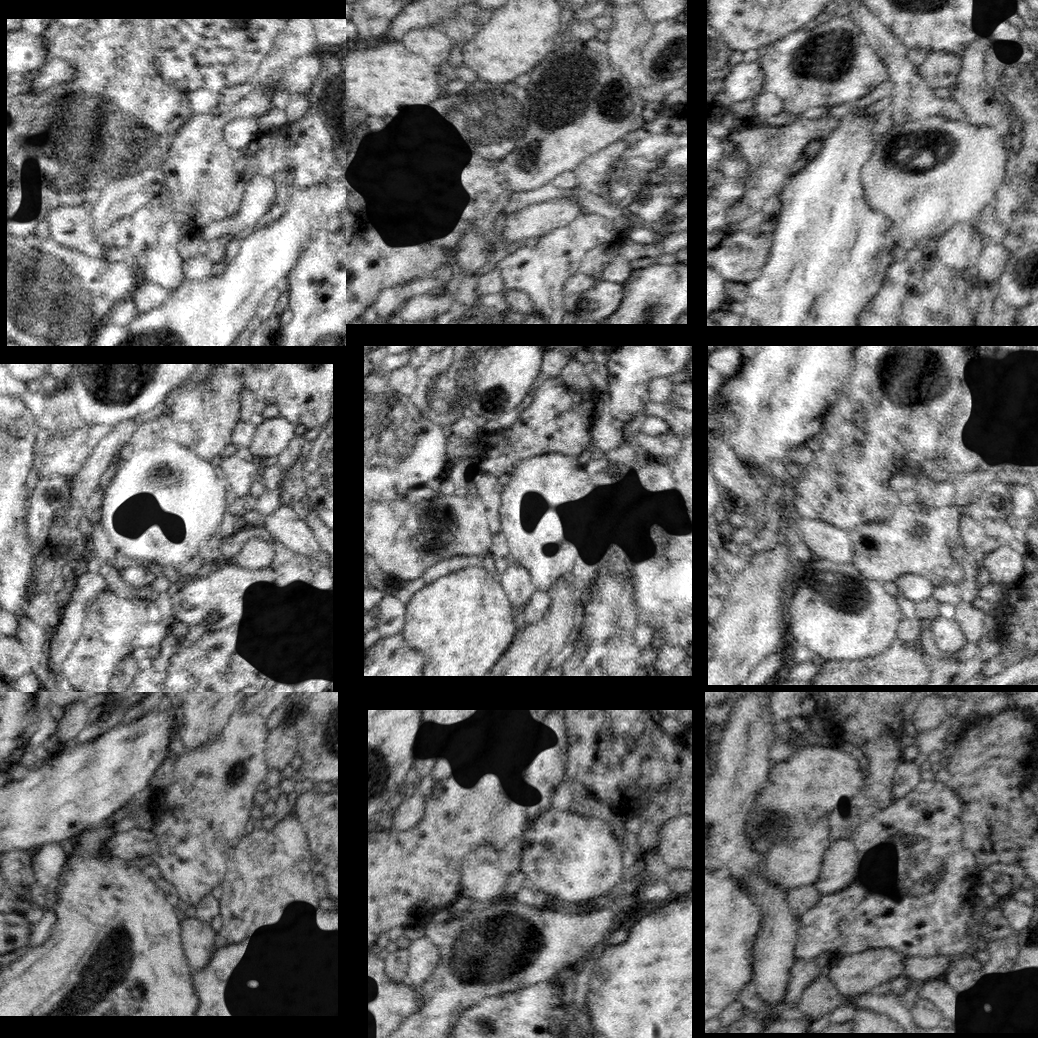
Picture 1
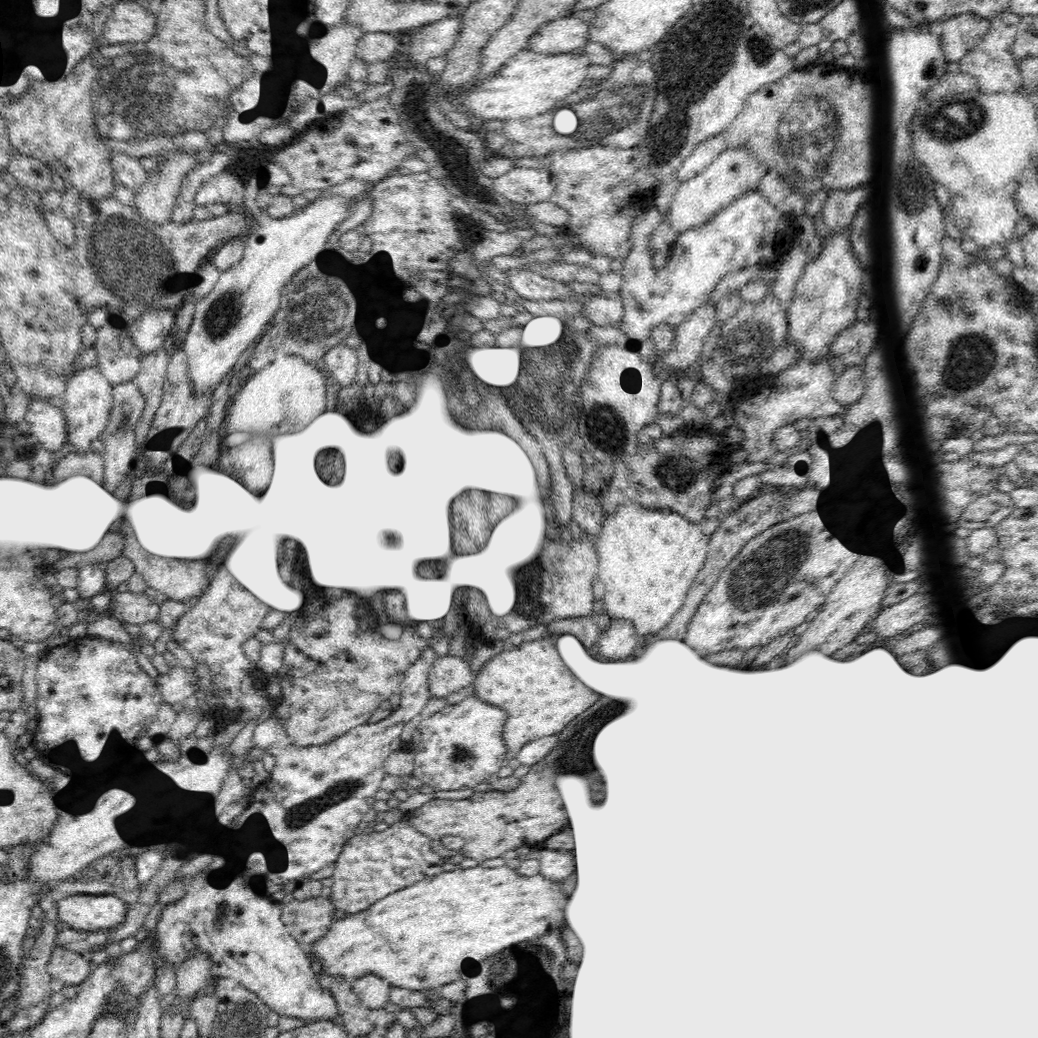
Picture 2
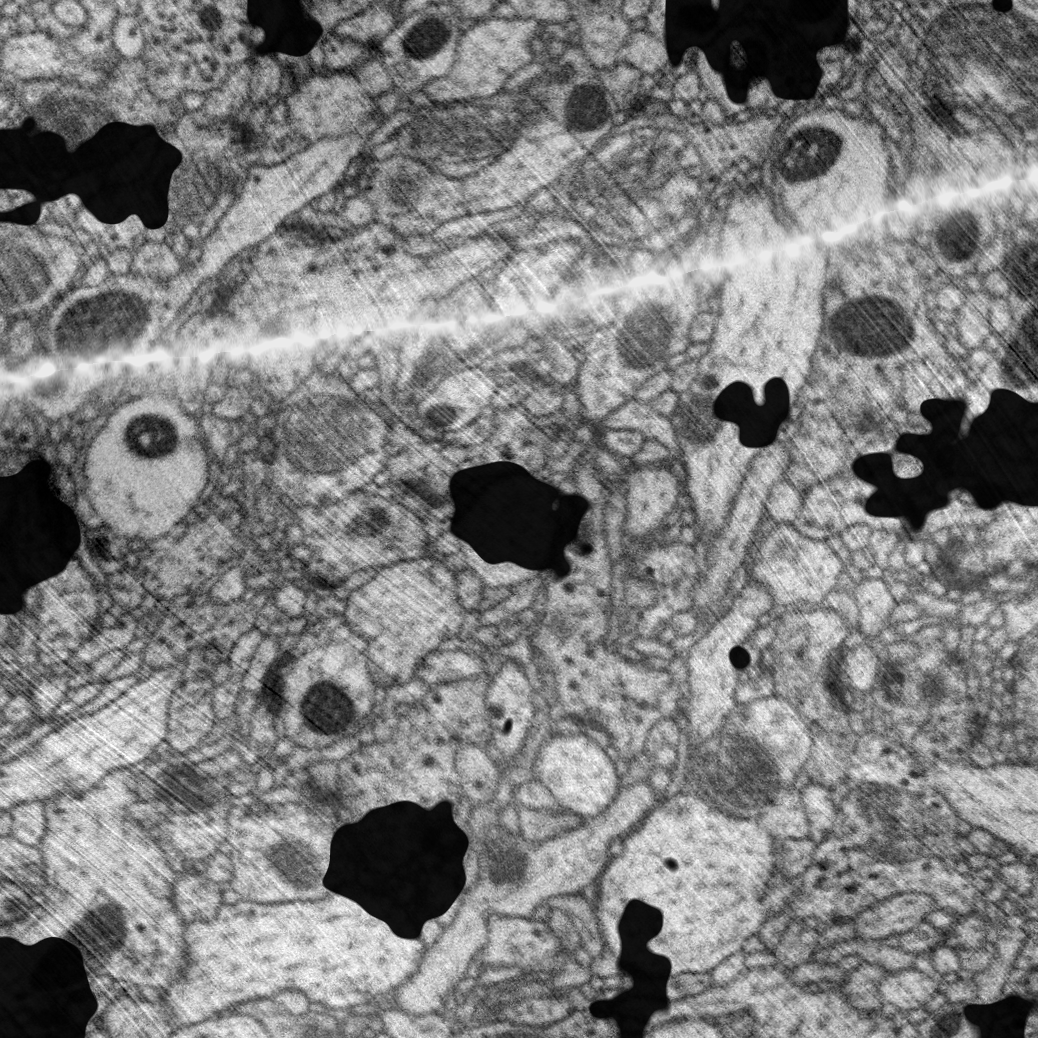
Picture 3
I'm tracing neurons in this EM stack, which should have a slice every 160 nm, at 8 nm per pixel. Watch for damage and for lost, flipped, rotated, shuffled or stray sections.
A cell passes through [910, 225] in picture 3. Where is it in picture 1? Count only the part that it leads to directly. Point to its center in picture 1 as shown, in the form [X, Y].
[961, 248]

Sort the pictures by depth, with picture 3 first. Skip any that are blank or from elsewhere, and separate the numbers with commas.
3, 1, 2

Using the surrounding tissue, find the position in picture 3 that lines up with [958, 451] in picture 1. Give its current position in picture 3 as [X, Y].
[914, 398]

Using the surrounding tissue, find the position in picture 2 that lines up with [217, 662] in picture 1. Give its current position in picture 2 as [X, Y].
[344, 647]

